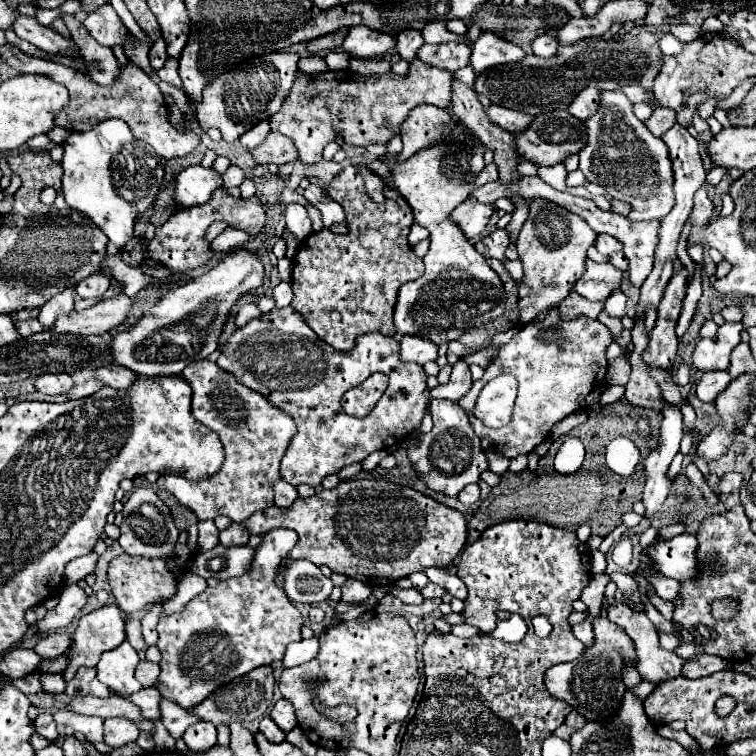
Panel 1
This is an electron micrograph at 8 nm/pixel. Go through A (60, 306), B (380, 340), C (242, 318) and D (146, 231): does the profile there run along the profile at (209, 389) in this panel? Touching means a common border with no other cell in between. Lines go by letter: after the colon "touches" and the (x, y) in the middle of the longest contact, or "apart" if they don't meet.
A: apart
B: touches (276, 408)
C: apart
D: apart

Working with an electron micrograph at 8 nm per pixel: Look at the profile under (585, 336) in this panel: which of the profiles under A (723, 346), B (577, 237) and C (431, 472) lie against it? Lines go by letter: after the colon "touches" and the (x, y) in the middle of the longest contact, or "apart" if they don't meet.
A: apart
B: touches (528, 323)
C: touches (473, 428)

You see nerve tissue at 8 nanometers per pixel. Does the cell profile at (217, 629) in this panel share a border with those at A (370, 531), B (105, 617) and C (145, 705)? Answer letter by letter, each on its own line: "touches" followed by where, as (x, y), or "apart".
A: touches (285, 554)
B: apart
C: touches (158, 692)

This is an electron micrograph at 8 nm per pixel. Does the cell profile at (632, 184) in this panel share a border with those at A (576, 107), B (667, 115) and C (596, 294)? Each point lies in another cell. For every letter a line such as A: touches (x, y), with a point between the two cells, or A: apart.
A: touches (598, 106)
B: touches (650, 131)
C: apart

